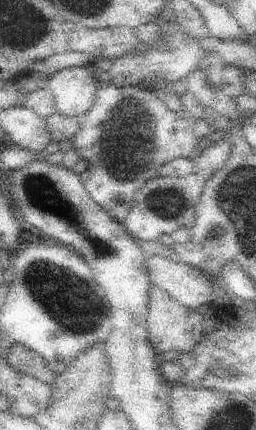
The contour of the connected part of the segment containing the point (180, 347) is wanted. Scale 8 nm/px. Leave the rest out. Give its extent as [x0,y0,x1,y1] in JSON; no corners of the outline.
[147,285,204,357]

